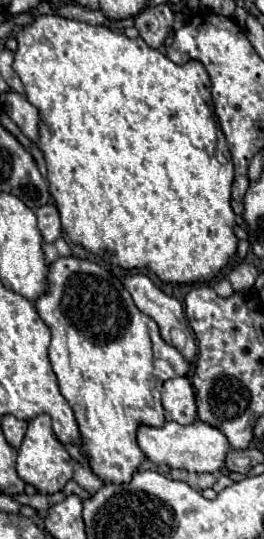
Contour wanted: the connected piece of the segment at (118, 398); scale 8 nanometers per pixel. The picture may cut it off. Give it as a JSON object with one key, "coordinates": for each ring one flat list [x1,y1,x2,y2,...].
{"coordinates":[[60,257,48,263,46,285,48,289,34,301,34,307,52,331,52,369,56,373,60,393,74,409,84,441,82,449,90,457,92,471,102,481,126,483,132,479,140,461,144,461,144,455,136,445,138,425,164,425,160,389,166,380,186,376,190,365,172,345,160,337,156,322,138,311,126,287,108,269,102,269,100,265,82,261,78,257]]}

